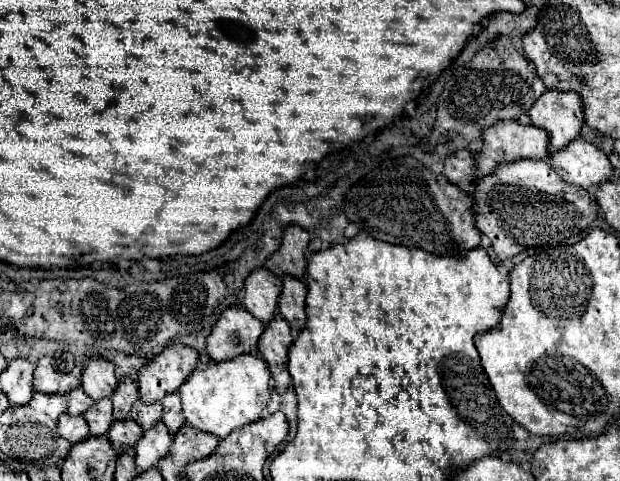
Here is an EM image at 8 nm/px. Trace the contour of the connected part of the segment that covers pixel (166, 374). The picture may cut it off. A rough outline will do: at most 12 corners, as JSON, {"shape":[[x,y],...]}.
{"shape":[[172,343],[138,369],[146,403],[178,391],[196,349]]}

